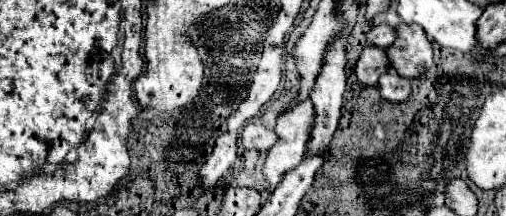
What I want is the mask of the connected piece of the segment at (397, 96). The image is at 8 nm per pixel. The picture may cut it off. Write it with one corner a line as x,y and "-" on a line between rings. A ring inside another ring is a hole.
389,68
389,72
383,74
379,80
379,92
387,102
401,104
401,102
409,100
409,96
411,96
411,82
397,76
397,72
393,72
393,68

